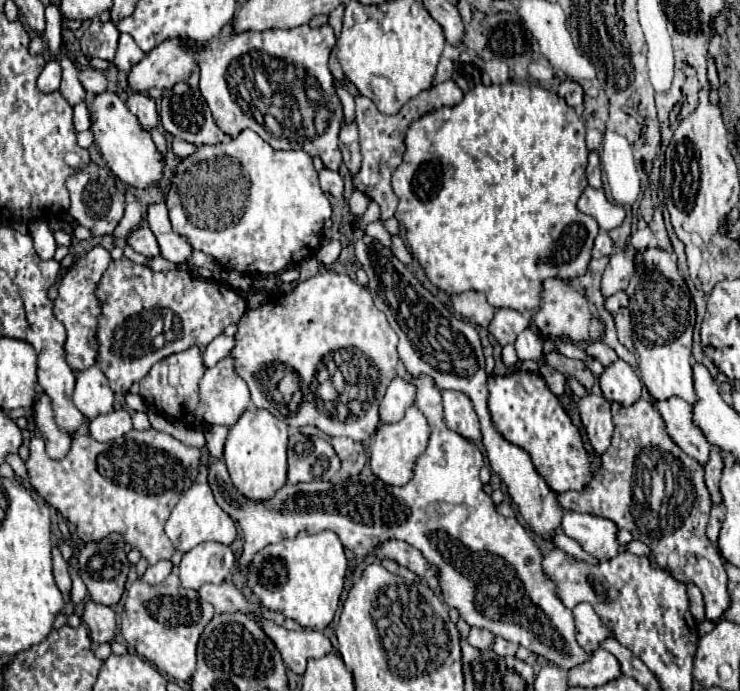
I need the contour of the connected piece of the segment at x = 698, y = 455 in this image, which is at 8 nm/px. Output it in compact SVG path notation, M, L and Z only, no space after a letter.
M672 395L666 401L654 401L656 411L660 413L666 433L676 441L676 445L700 465L708 461L710 443L704 439L702 431L692 423L692 405L684 403L680 397Z

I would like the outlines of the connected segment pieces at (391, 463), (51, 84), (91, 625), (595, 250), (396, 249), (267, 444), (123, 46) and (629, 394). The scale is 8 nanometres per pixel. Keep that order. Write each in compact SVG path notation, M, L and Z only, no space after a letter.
M408 407L406 415L402 421L398 421L396 425L386 425L382 423L376 431L374 441L370 443L370 469L372 473L388 483L388 485L404 485L412 479L412 471L414 471L414 463L416 459L424 453L426 445L430 439L430 427L428 421L424 419L424 415L420 413L418 407Z
M50 59L50 61L44 65L42 73L38 75L36 87L38 87L38 91L42 91L42 93L52 93L52 91L56 91L56 89L60 87L60 65L58 65L56 59Z
M88 601L82 613L82 621L90 629L90 639L100 645L100 643L110 643L114 641L116 635L116 613L106 607L98 605L94 601Z
M600 231L596 241L594 241L594 247L592 247L592 257L598 259L598 257L604 257L604 255L612 255L612 253L614 253L612 239L608 237L606 231Z
M392 235L392 243L390 243L390 247L392 247L392 253L394 253L402 263L406 263L406 265L412 263L412 255L410 255L410 251L406 249L406 245L402 243L402 239L400 239L398 235Z
M258 407L244 411L244 415L240 415L240 419L230 427L224 445L224 461L234 487L248 499L270 499L286 483L286 445L286 423L280 423L280 419L276 419L270 411Z
M122 33L122 35L120 35L120 41L118 41L114 65L116 65L120 71L130 71L142 57L144 57L144 51L136 45L136 41L132 39L132 35Z
M622 359L606 367L604 375L600 375L600 387L608 401L616 401L626 407L636 403L642 393L642 383L636 371L632 371L632 367Z

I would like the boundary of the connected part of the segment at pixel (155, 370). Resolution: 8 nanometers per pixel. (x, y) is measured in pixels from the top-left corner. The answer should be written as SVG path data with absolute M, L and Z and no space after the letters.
M190 347L186 351L174 353L170 357L164 357L152 365L148 375L140 379L140 397L146 401L146 405L154 407L156 411L180 419L186 423L192 423L196 427L202 427L202 419L196 417L196 401L198 401L198 381L202 379L206 367L202 363L202 349Z

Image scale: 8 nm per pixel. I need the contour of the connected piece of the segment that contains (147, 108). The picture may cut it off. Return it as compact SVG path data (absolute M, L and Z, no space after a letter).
M132 93L126 101L132 115L136 115L140 127L144 131L152 131L158 125L158 113L154 101L146 93Z

